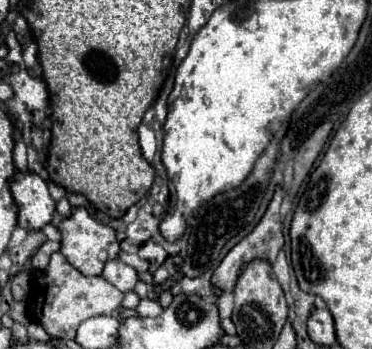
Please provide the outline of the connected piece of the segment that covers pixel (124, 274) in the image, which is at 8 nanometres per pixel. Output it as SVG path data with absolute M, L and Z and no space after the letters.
M107 261L105 269L103 269L103 279L107 279L115 287L119 287L119 291L125 293L137 285L139 275L133 267L125 265L123 261Z

